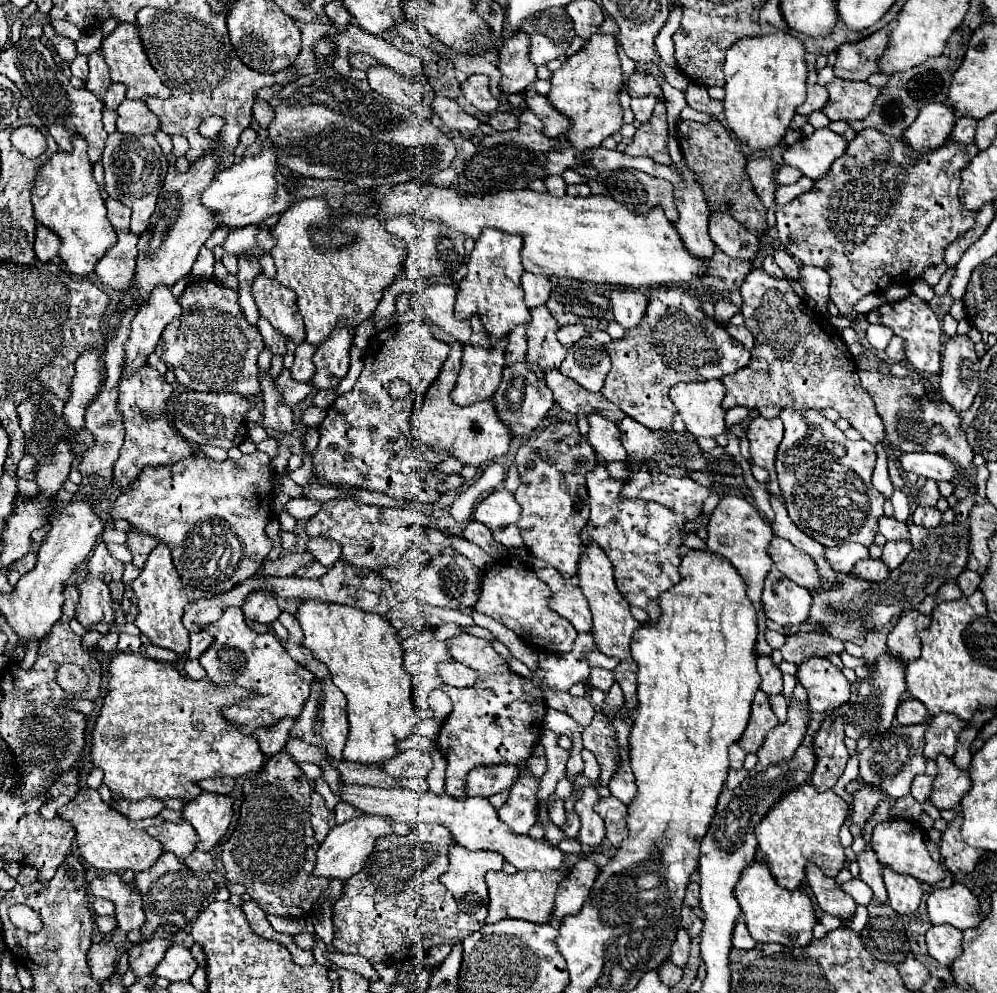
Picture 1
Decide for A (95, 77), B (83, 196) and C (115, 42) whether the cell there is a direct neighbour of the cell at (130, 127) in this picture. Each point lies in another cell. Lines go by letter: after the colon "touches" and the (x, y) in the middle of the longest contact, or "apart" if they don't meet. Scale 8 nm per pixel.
A: apart
B: apart
C: touches (135, 99)

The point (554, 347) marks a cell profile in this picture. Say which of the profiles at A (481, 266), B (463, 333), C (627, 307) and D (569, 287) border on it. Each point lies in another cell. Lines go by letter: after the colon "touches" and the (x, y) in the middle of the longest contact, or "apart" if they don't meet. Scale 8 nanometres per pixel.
A: touches (530, 317)
B: apart
C: apart
D: touches (551, 316)

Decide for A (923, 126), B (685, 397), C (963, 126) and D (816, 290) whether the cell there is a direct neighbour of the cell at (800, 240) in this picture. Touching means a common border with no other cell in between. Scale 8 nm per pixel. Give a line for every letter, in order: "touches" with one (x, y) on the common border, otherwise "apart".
A: touches (920, 154)
B: apart
C: touches (960, 143)
D: touches (827, 275)

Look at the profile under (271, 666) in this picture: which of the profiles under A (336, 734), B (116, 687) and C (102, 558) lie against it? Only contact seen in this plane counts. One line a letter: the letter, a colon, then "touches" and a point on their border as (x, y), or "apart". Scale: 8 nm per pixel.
A: touches (306, 699)
B: touches (232, 703)
C: apart

